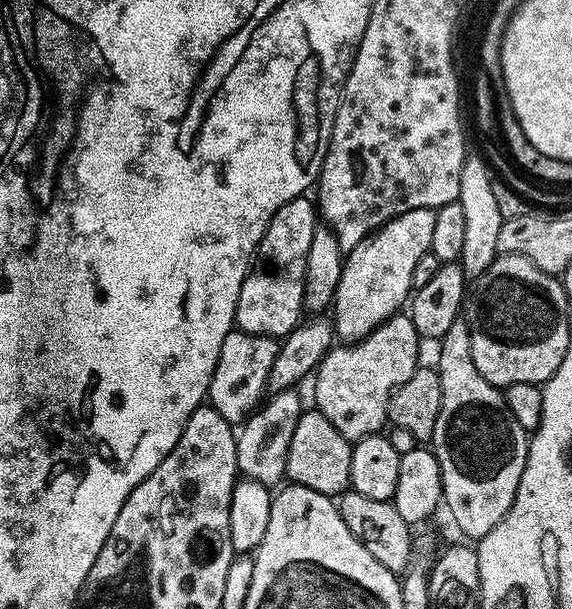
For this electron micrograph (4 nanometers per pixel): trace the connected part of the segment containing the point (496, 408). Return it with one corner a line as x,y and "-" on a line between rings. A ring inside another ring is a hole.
456,319
438,340
438,346
440,353
434,367
442,382
442,407
438,410
438,422
434,422
430,447
442,470
443,507
448,507
457,530
464,535
461,537
479,542
502,522
514,502
514,494
518,494
530,436
518,426
518,418
510,414
503,391
478,374
470,350
467,319

